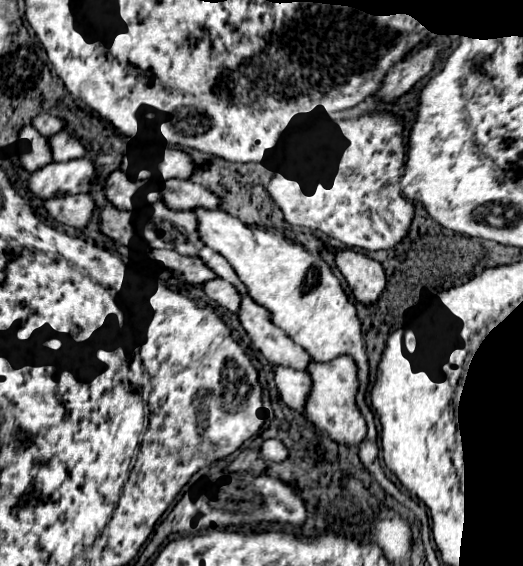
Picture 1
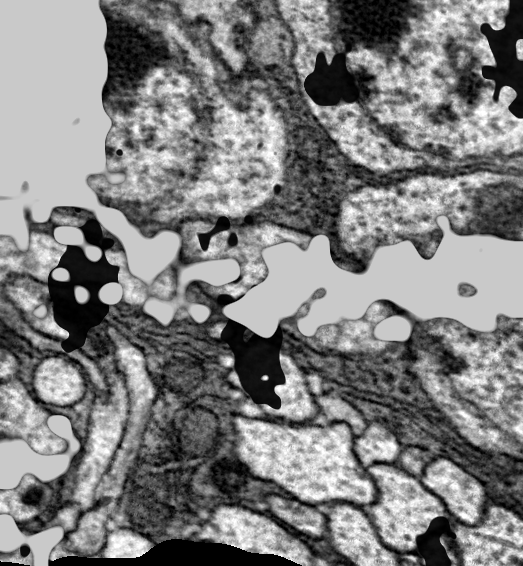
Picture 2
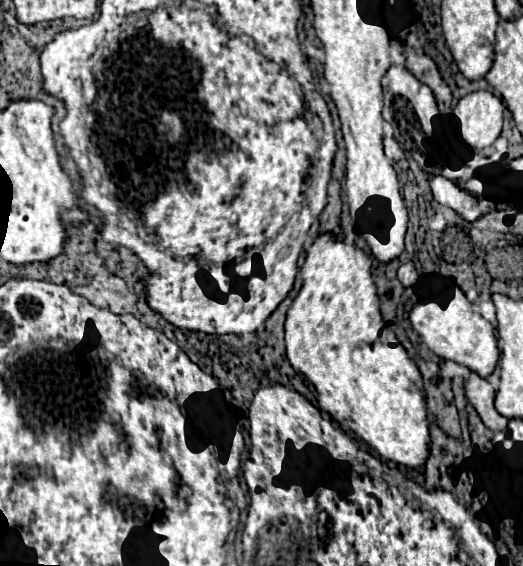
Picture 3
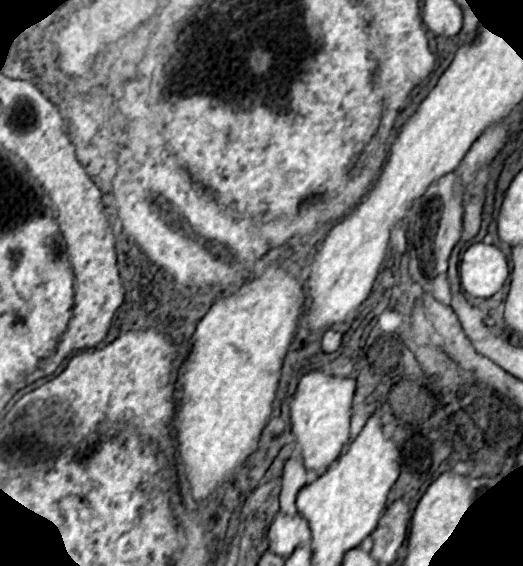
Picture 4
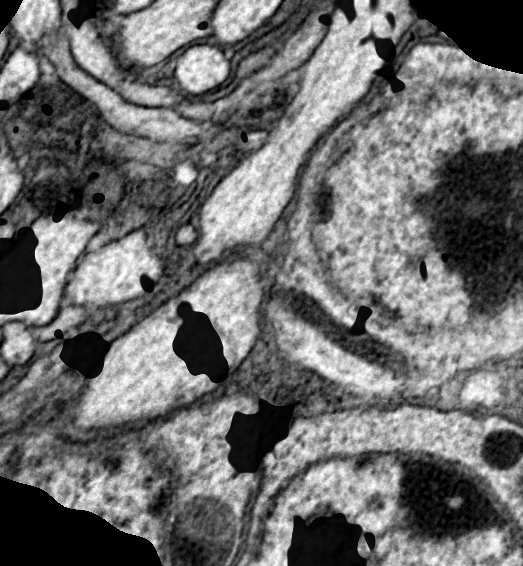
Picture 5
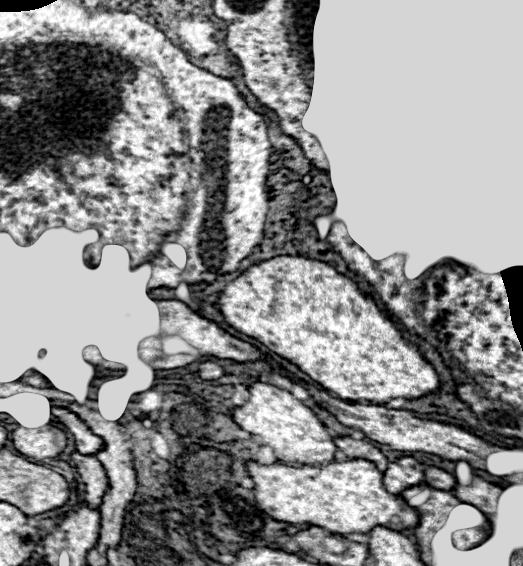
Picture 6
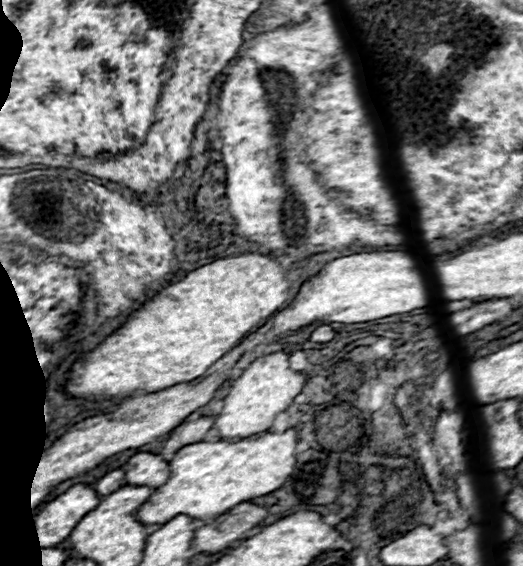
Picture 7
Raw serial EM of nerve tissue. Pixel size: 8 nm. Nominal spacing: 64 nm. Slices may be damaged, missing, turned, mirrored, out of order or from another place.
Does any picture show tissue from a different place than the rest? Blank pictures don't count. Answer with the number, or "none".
1

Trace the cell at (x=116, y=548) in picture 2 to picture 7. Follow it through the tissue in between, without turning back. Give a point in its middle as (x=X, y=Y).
(x=417, y=549)

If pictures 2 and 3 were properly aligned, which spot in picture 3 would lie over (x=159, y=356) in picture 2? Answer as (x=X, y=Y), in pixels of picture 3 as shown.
(x=438, y=218)

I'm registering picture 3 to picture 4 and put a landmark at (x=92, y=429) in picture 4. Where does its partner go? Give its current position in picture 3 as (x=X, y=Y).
(x=317, y=511)

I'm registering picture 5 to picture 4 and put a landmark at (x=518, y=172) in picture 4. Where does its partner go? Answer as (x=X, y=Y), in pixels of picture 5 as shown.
(x=282, y=2)

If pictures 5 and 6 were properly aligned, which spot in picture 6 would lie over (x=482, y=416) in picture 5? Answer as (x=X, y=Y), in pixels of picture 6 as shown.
(x=223, y=25)

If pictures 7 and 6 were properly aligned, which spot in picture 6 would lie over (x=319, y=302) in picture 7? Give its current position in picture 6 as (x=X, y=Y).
(x=206, y=338)

